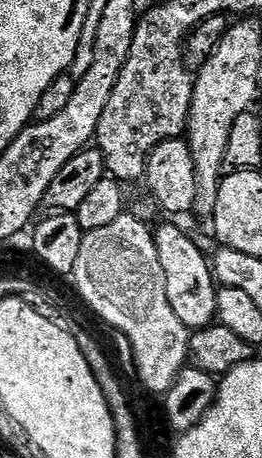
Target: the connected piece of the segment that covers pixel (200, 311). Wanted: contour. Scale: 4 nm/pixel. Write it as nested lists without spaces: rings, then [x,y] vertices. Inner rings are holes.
[[[162,225],[153,230],[156,255],[164,267],[164,283],[168,287],[168,303],[176,311],[176,319],[188,330],[203,329],[215,324],[218,315],[218,290],[212,261],[178,225]]]

